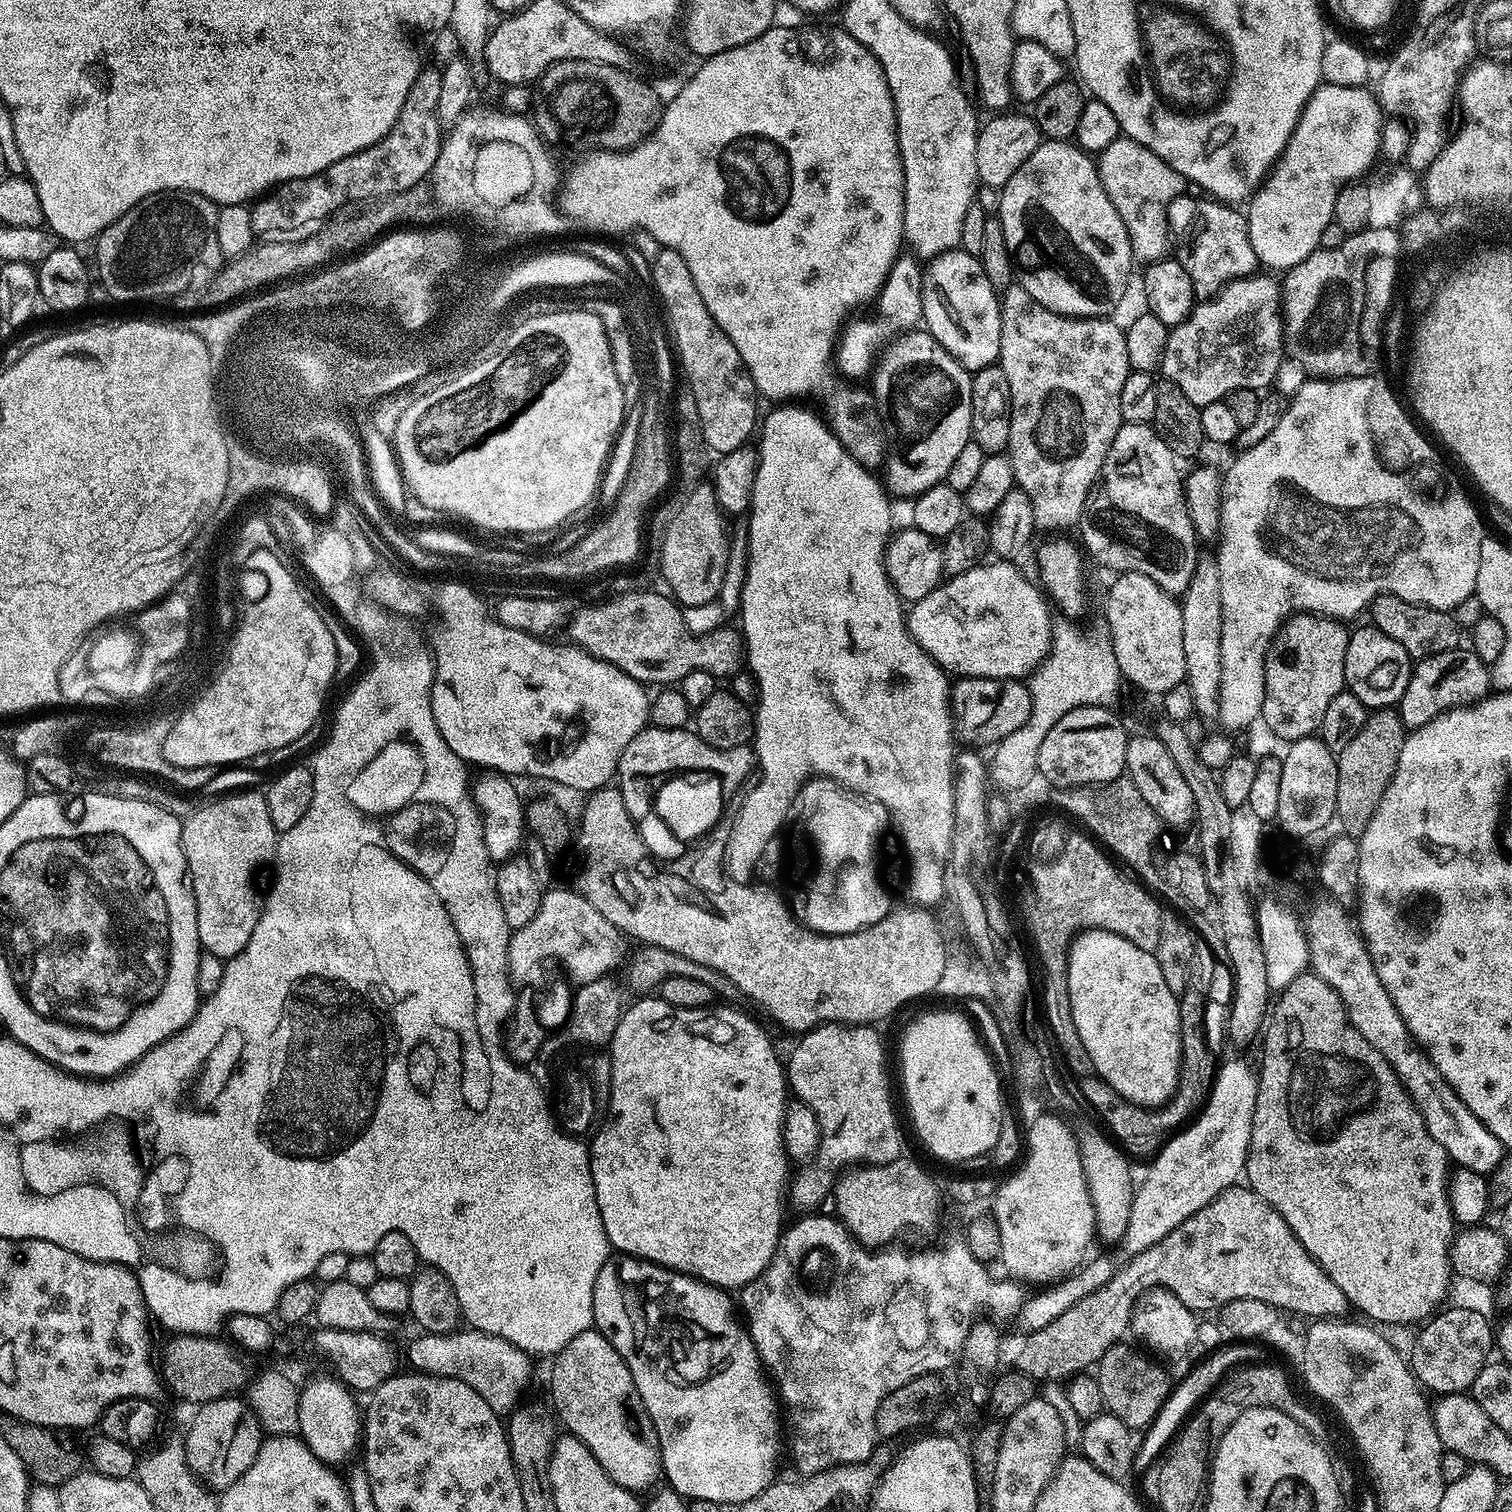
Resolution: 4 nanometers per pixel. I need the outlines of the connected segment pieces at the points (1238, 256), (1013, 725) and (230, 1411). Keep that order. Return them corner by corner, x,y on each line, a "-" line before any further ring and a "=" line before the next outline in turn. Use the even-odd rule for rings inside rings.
1211,198
1200,199
1204,200
1198,201
1192,208
1193,214
1200,218
1198,232
1196,236
1189,238
1188,244
1181,246
1178,253
1182,270
1190,274
1197,301
1209,300
1231,280
1241,280
1243,276
1253,275
1258,268
1254,246
1250,246
1247,215
1223,202
=
962,676
951,685
950,695
955,731
968,746
999,744
1006,734
1014,734
1014,730
1026,726
1032,713
1032,690
1023,679
995,680
=
235,1395
201,1404
193,1412
196,1413
188,1424
188,1433
183,1433
182,1436
188,1464
209,1488
226,1489
238,1482
238,1478
242,1478
246,1470
250,1470
258,1454
262,1443
260,1419
247,1399
237,1398

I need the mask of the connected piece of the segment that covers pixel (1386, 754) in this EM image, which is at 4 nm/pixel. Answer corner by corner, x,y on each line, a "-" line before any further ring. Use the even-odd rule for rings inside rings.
1381,708
1368,717
1366,726
1358,730
1357,736
1338,753
1338,798
1336,799
1336,820
1341,824
1343,835
1359,837
1366,830
1370,818
1378,810
1394,770
1398,766
1398,754
1404,745
1406,729
1400,720
1399,711

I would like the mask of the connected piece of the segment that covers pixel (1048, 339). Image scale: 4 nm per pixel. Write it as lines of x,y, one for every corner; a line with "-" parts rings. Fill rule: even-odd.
1015,282
1004,288
1002,295
1000,296
1000,358
998,363
1002,370
1002,374
1006,374
1006,382
1010,382
1010,406
1012,407
1010,410
1010,438
1008,439
1006,454
1012,459
1016,487
1027,493
1034,506
1034,518
1036,519
1037,529
1043,530
1043,528
1056,528
1052,530
1068,530
1064,528
1070,527
1071,524
1072,527
1079,525
1080,515
1084,513
1084,505
1088,503
1088,495
1092,493
1092,487
1096,485
1096,481
1100,478
1100,471
1106,462
1106,454
1114,442
1114,434
1118,434
1121,424
1125,423
1122,412
1119,410
1119,406
1121,405
1122,386
1126,383
1126,378
1130,373
1130,369
1128,367
1128,359
1126,358
1126,338
1124,337
1124,328
1121,327
1121,325
1116,325
1114,321
1115,319
1112,318
1077,318
1074,316
1060,316
1058,313
1052,312
1046,306
1042,306
1042,302
1030,298
1030,294
1026,294
1024,287

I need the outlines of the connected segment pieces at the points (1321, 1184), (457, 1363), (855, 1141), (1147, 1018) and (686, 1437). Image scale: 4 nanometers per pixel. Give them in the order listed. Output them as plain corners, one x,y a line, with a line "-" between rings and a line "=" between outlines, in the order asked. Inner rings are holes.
1306,970
1298,978
1294,978
1294,982
1290,982
1290,986
1284,988
1279,996
1280,1002
1277,1006
1275,1003
1262,1036
1264,1057
1261,1058
1260,1064
1258,1063
1258,1098
1254,1102
1248,1160
1244,1163
1247,1187
1257,1192
1274,1210
1278,1210
1278,1214
1286,1222
1286,1226
1290,1226
1298,1242
1302,1242
1304,1249
1319,1262
1324,1273
1334,1282
1334,1286
1338,1286
1338,1290
1346,1294
1349,1305
1353,1309
1357,1308
1361,1317
1380,1326
1416,1323
1419,1325
1427,1321
1445,1303
1443,1300
1448,1296
1448,1287
1451,1286
1452,1280
1454,1281
1454,1217
1449,1196
1450,1161
1446,1150
1442,1150
1442,1146
1434,1142
1434,1134
1430,1134
1430,1130
1426,1128
1426,1122
1418,1106
1404,1089
1404,1083
1400,1081
1390,1062
1386,1062
1386,1058
1382,1058
1382,1054
1378,1054
1378,1050
1374,1050
1374,1046
1370,1046
1370,1042
1353,1026
1338,990
1330,986
1330,982
1326,982
1315,972
=
475,1330
419,1335
408,1344
408,1364
416,1371
413,1373
428,1378
466,1382
466,1386
478,1390
478,1394
482,1394
482,1398
486,1398
486,1402
490,1402
490,1406
501,1414
511,1413
521,1401
520,1394
532,1376
533,1361
518,1346
494,1334
=
817,1024
809,1032
803,1033
800,1040
792,1048
792,1053
786,1056
786,1075
788,1077
788,1087
791,1095
799,1103
810,1106
814,1110
814,1118
818,1118
820,1127
820,1156
823,1159
833,1160
840,1166
860,1166
870,1164
889,1164
901,1159
900,1147
904,1144
904,1136
900,1133
900,1124
896,1121
896,1108
892,1105
892,1088
888,1085
888,1064
884,1061
884,1040
876,1033
875,1027
866,1024
=
1105,928
1087,929
1068,949
1068,993
1068,1012
1074,1014
1078,1038
1094,1062
1095,1075
1141,1107
1156,1108
1171,1099
1180,1080
1180,1001
1166,986
1155,955
=
620,1254
615,1258
609,1258
602,1266
602,1270
598,1270
598,1282
594,1282
592,1323
595,1331
601,1332
610,1342
610,1346
614,1346
618,1354
622,1354
630,1370
630,1378
634,1378
634,1386
638,1386
638,1394
642,1394
642,1406
646,1406
646,1414
650,1414
650,1422
654,1422
654,1430
658,1434
660,1463
666,1480
668,1476
667,1483
676,1493
689,1501
705,1500
718,1502
722,1506
728,1504
735,1506
754,1498
754,1494
762,1494
762,1490
769,1488
777,1479
776,1459
780,1456
780,1420
776,1417
778,1400
774,1395
773,1385
760,1363
760,1355
754,1342
748,1337
747,1327
738,1319
733,1297
731,1300
728,1296
731,1295
725,1289
695,1280
693,1276
671,1272
661,1264
651,1264
649,1260
640,1260
637,1256

